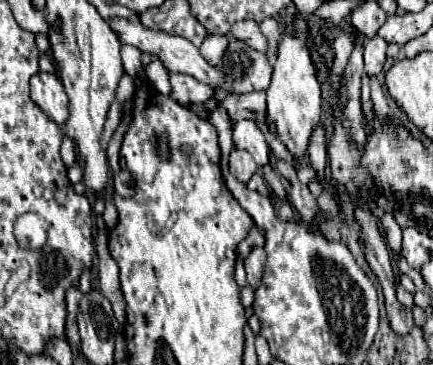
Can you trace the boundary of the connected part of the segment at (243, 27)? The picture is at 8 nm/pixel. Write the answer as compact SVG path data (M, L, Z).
M241 20L241 22L235 22L233 26L231 26L231 32L229 32L231 36L235 36L237 40L241 40L241 42L245 42L247 46L251 46L251 48L255 48L257 52L267 52L267 40L265 40L265 36L261 34L261 30L259 30L259 24L255 22L255 20Z

